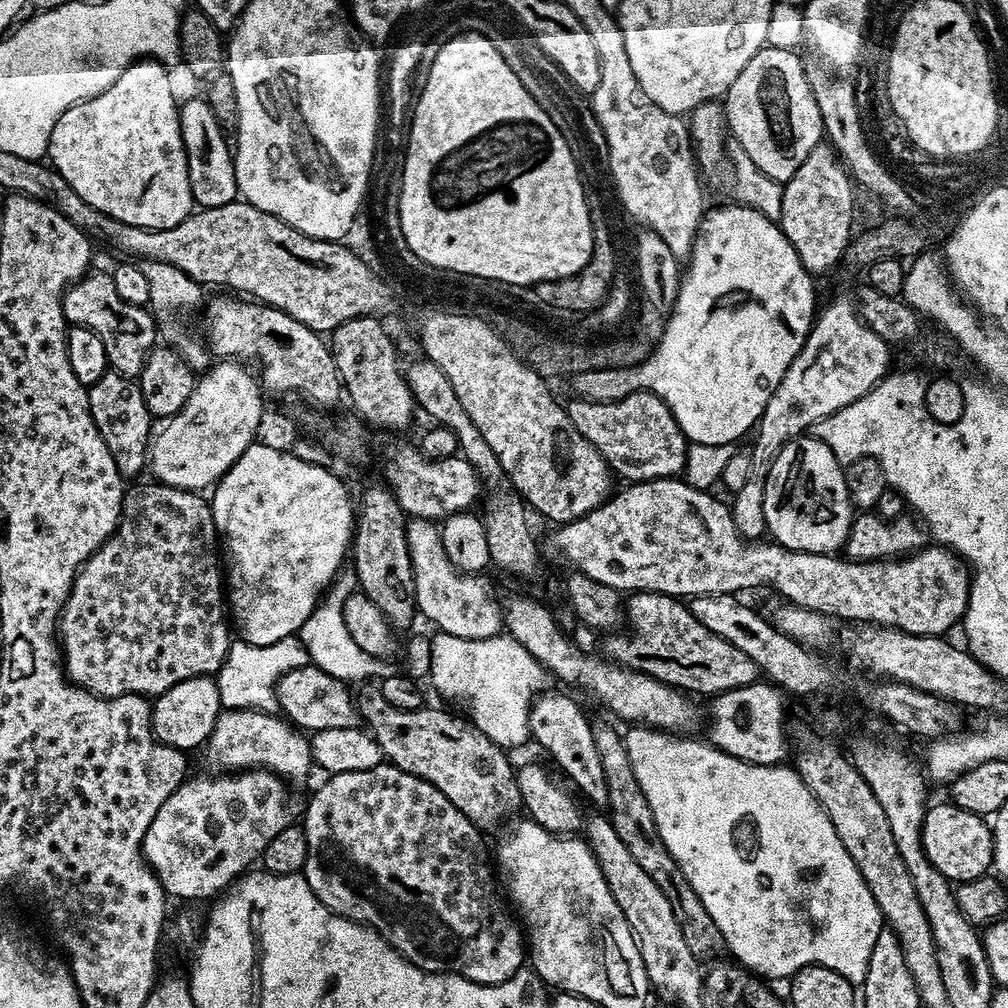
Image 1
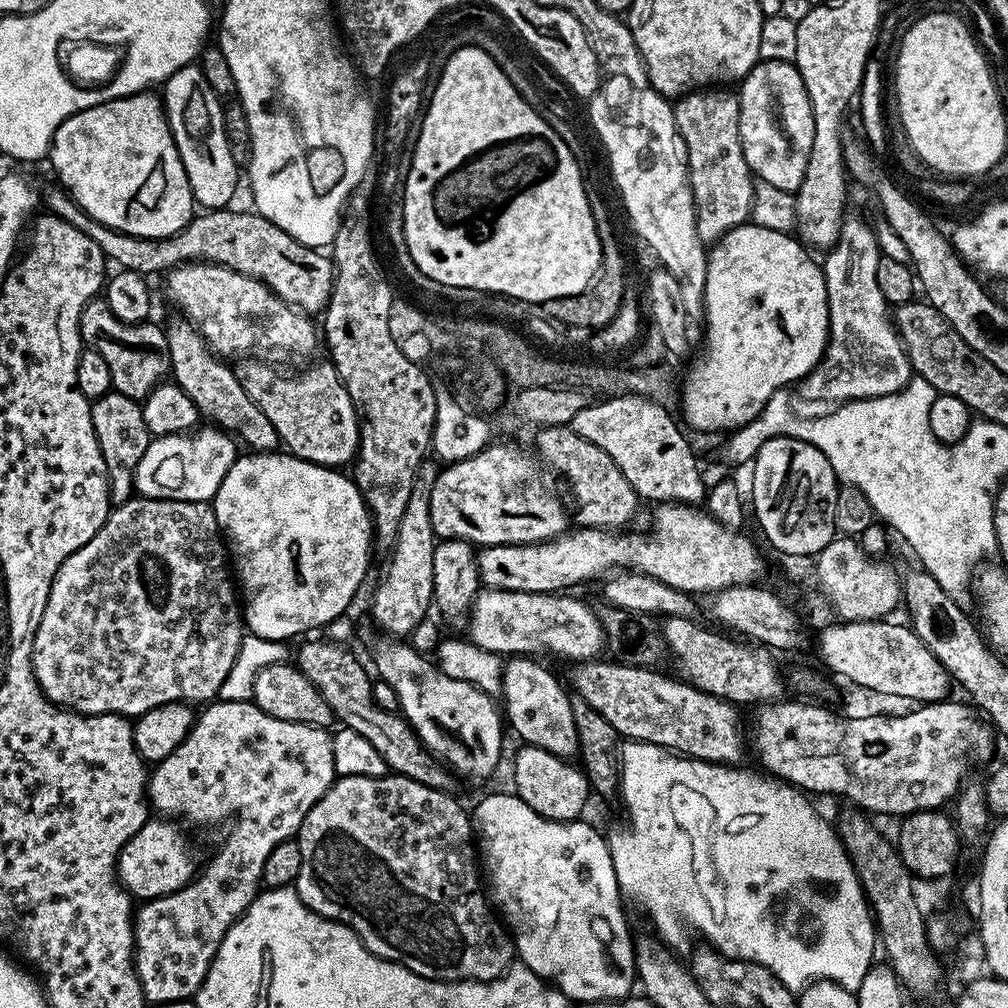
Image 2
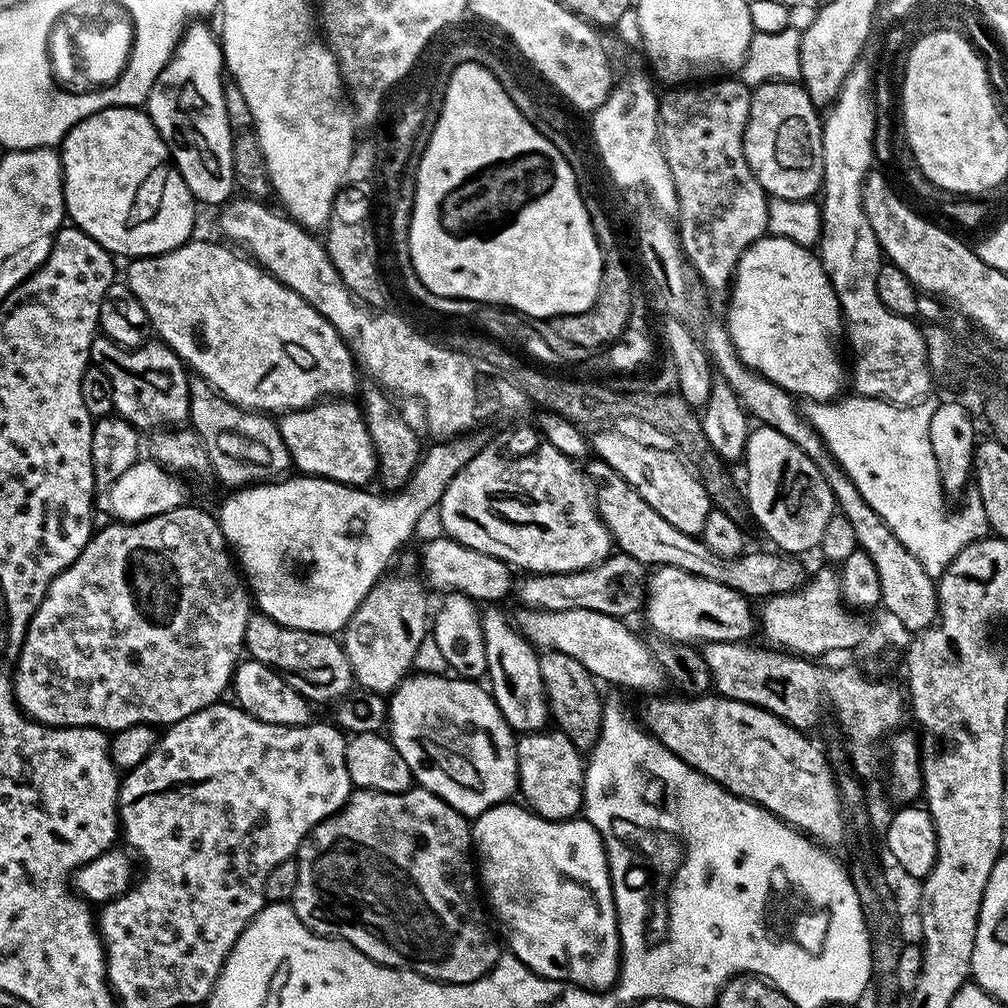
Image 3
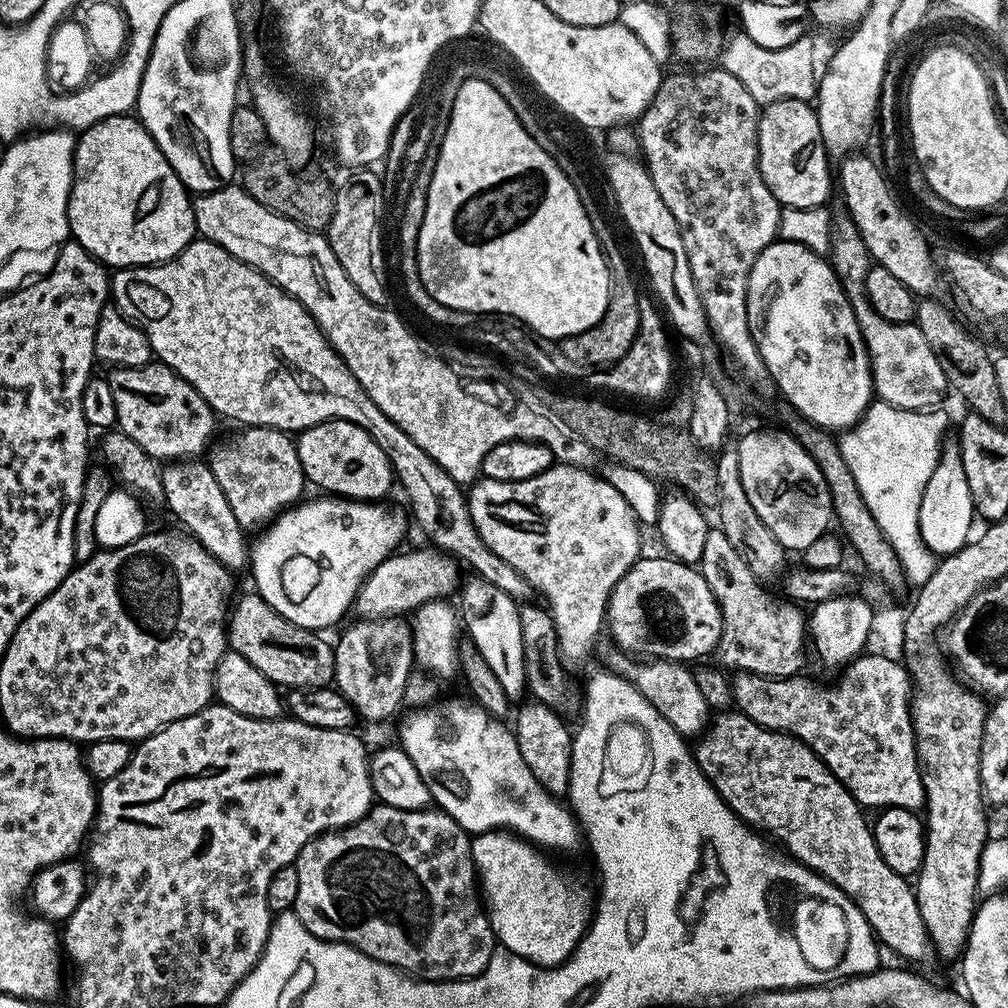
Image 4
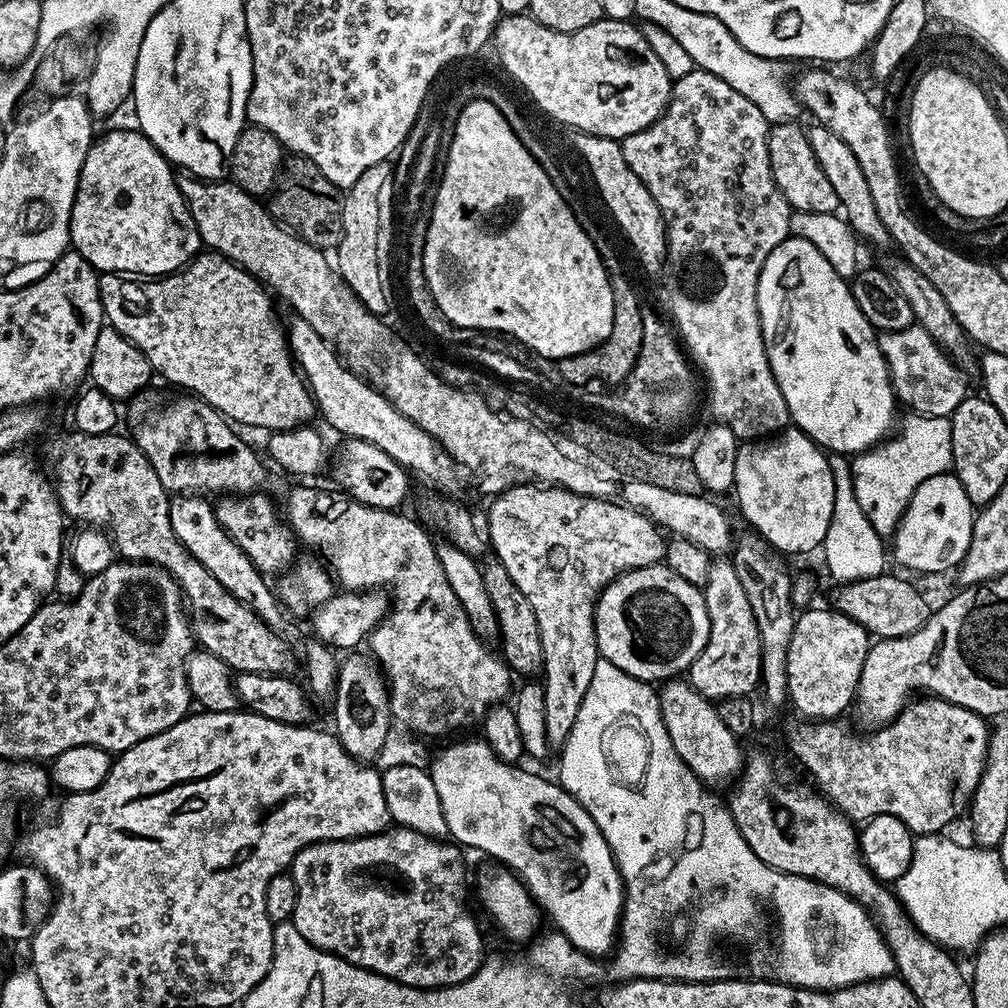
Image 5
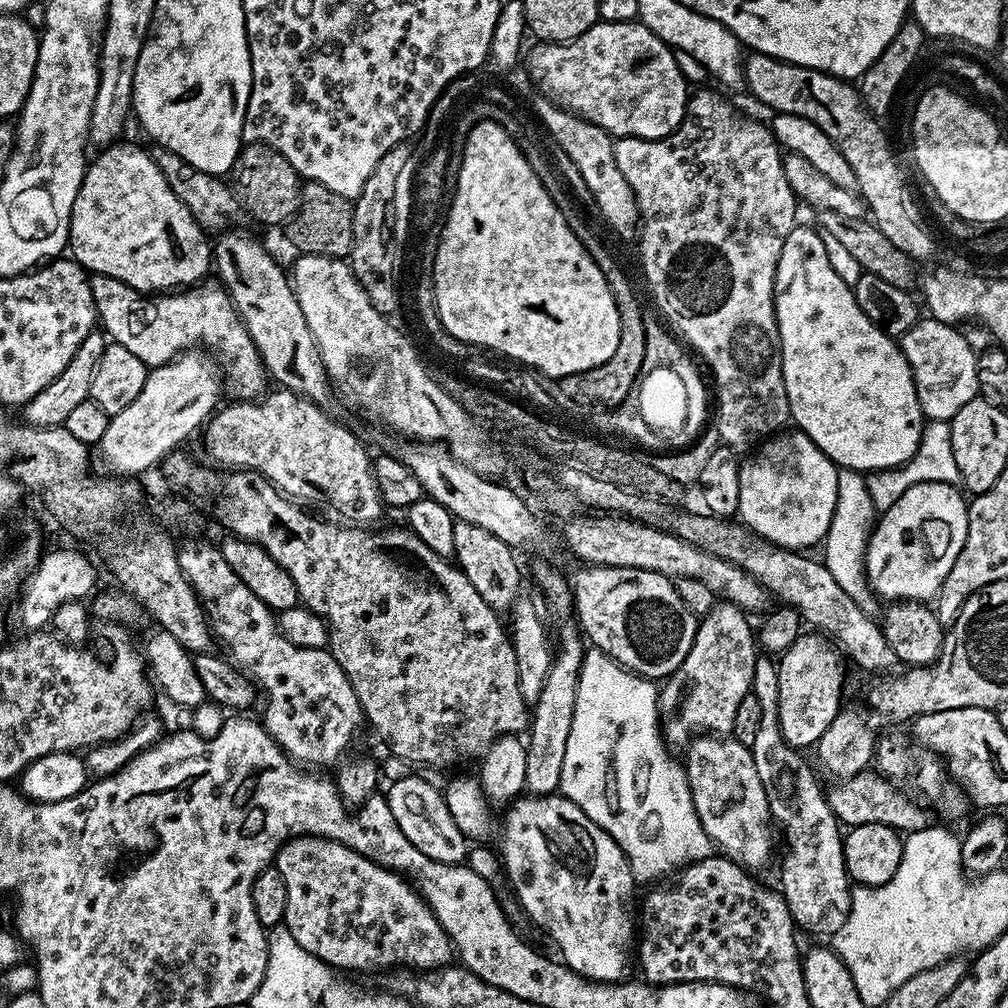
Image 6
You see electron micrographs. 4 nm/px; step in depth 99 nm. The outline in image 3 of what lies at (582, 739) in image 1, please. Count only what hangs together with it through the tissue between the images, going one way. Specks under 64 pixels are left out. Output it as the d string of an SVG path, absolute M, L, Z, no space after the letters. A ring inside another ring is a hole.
M490 604L481 611L488 688L495 704L502 712L502 718L506 718L506 722L511 726L513 732L517 734L538 732L550 720L545 687L542 686L539 655L533 645L529 644L513 626L509 616L507 618L499 608L499 605Z

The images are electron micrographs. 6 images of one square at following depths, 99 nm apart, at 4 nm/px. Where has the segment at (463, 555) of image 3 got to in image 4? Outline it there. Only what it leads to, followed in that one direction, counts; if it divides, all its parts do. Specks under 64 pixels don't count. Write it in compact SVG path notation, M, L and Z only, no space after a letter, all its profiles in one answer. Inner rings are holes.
M432 546L416 548L413 552L397 551L395 554L387 556L381 564L372 571L364 583L360 585L354 612L356 616L366 620L382 619L388 616L403 617L405 614L415 613L417 608L424 604L429 604L431 600L442 600L451 597L451 592L455 593L461 587L462 577L460 578L461 565L453 557L437 550Z

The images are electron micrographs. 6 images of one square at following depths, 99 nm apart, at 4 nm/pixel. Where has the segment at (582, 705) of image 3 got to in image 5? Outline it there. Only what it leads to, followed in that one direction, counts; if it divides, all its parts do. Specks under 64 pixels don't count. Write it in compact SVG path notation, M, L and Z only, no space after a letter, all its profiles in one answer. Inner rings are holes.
M499 562L491 563L484 564L482 571L486 592L490 596L490 603L497 618L498 641L500 640L500 646L504 650L502 659L517 677L539 677L544 671L544 655L542 654L542 638L538 630L538 618L534 618L534 609L530 607L526 594L522 594L514 578L506 574L506 566L502 566Z

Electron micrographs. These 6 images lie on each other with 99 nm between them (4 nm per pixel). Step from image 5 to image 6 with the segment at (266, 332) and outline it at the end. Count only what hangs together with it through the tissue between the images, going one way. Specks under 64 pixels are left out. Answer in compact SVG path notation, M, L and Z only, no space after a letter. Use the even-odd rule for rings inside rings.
M93 275L88 281L99 323L101 325L104 323L103 331L115 343L126 346L126 350L130 350L130 354L142 358L142 362L147 364L149 369L161 368L164 364L169 364L181 352L201 348L211 353L216 363L220 365L223 387L226 389L227 395L228 392L232 395L229 397L233 401L255 400L265 395L266 389L269 387L269 385L267 386L270 384L268 371L264 368L262 358L242 322L242 318L236 313L236 308L232 305L228 292L219 283L208 283L201 282L183 290L152 295L135 292L118 278L109 276Z

